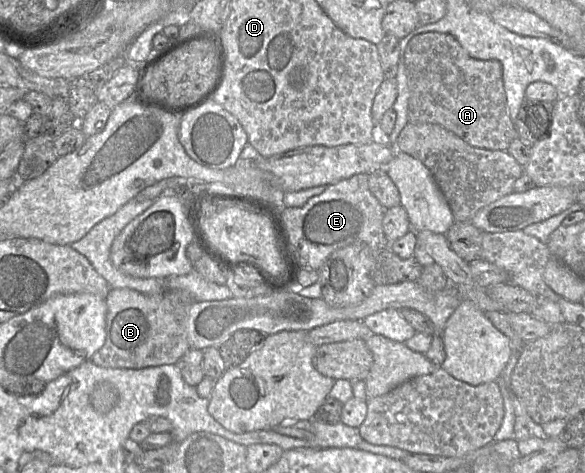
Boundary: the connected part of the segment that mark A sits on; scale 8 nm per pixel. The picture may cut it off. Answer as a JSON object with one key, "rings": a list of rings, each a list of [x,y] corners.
{"rings":[[[427,32],[414,36],[406,48],[404,62],[410,93],[408,123],[441,125],[469,145],[488,150],[505,151],[517,138],[507,107],[500,62],[472,58],[454,36],[439,32]]]}

